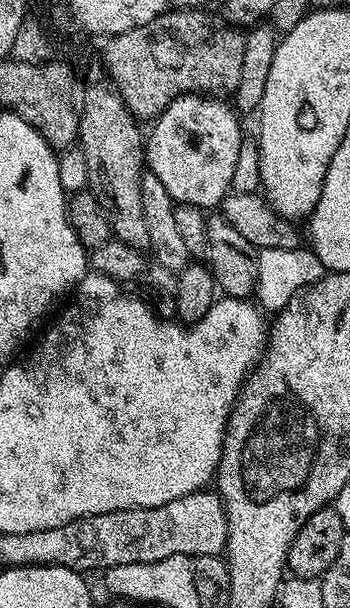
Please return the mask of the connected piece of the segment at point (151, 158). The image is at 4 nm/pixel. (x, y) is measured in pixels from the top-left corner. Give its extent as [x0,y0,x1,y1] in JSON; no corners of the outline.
[144,93,244,211]

